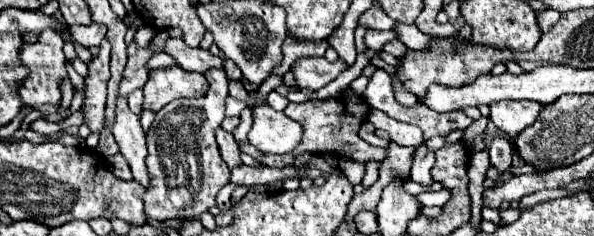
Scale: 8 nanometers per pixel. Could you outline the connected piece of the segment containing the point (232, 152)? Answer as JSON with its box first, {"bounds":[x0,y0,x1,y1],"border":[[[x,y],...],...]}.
{"bounds":[215,129,241,169],"border":[[[223,129],[215,131],[215,137],[217,137],[217,143],[219,143],[221,157],[229,165],[229,169],[241,165],[241,151],[239,151],[239,145],[237,145],[235,137],[231,133],[223,131]]]}

